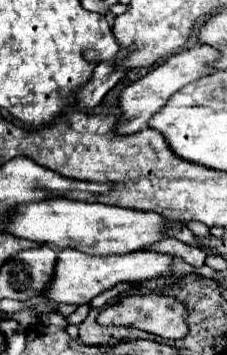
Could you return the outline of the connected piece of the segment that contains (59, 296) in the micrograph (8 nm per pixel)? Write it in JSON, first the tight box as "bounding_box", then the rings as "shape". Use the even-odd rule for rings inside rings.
{"bounding_box":[42,250,174,304],"shape":[[[60,250],[58,252],[58,264],[54,266],[54,280],[50,280],[50,288],[42,292],[44,298],[52,302],[64,302],[64,304],[88,304],[94,296],[100,292],[130,280],[140,278],[158,278],[172,270],[174,256],[170,254],[156,254],[156,252],[130,252],[120,256],[88,256],[78,250]]]}

